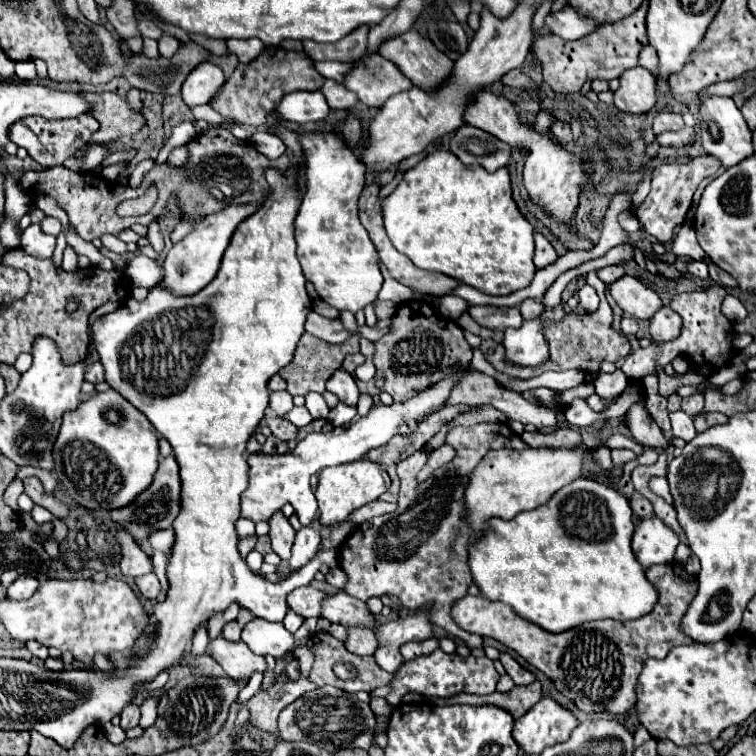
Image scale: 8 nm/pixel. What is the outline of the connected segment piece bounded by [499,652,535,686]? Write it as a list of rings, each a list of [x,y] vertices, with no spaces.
[[[503,652],[499,660],[501,660],[505,672],[511,676],[511,680],[513,680],[517,686],[527,686],[527,684],[535,682],[535,676],[533,676],[529,670],[525,670],[523,666],[519,666],[507,652]]]

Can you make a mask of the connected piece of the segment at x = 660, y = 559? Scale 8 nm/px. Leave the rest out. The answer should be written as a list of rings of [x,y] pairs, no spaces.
[[[641,518],[633,534],[633,552],[643,568],[673,562],[679,536],[661,518]]]

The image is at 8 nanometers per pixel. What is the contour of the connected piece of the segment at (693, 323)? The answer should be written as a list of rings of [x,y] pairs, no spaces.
[[[711,286],[705,292],[687,292],[687,294],[677,294],[671,300],[671,308],[683,318],[683,330],[681,336],[666,343],[651,344],[649,348],[639,348],[635,352],[631,352],[623,366],[621,372],[629,378],[629,380],[639,380],[645,374],[653,374],[655,372],[655,361],[662,361],[664,366],[670,363],[677,356],[685,356],[693,366],[707,366],[711,368],[711,372],[715,372],[717,368],[721,368],[723,364],[729,364],[733,346],[731,340],[735,336],[733,332],[733,324],[721,314],[721,302],[725,298],[725,288],[721,286]]]

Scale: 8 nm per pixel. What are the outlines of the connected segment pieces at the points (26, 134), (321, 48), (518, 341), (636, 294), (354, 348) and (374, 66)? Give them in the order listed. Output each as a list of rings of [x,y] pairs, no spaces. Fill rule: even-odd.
[[[81,114],[71,120],[45,120],[45,118],[21,118],[19,122],[11,124],[9,128],[9,140],[17,144],[19,148],[25,148],[29,156],[41,164],[43,168],[51,168],[57,164],[63,164],[67,158],[71,158],[87,140],[93,132],[99,130],[99,122],[89,116]]]
[[[359,26],[345,38],[335,44],[319,44],[313,40],[305,40],[303,48],[313,60],[337,60],[337,62],[353,62],[363,56],[367,46],[367,32],[369,26]]]
[[[563,306],[557,308],[545,308],[543,314],[535,320],[525,320],[519,330],[507,330],[505,332],[505,352],[507,362],[519,364],[519,366],[539,366],[549,356],[547,340],[541,332],[541,322],[547,320],[561,320],[565,316]]]
[[[623,276],[613,282],[611,296],[623,312],[631,314],[637,320],[649,320],[663,306],[657,292],[653,292],[633,276]]]
[[[305,332],[305,334],[301,336],[299,344],[297,344],[293,362],[287,364],[287,366],[279,372],[281,378],[287,382],[287,392],[293,394],[293,396],[295,396],[295,394],[305,396],[305,394],[309,394],[309,392],[319,392],[319,394],[323,394],[327,380],[333,376],[335,370],[341,368],[343,358],[345,358],[347,354],[351,354],[351,352],[359,352],[359,338],[361,338],[361,334],[351,336],[347,342],[343,342],[343,346],[333,346],[333,344],[327,344],[327,342],[323,342],[323,340],[319,340],[319,338],[315,338],[315,336],[311,336],[311,334]]]
[[[379,54],[359,60],[359,64],[345,76],[343,84],[371,108],[381,108],[393,94],[413,88],[411,80],[407,80],[393,62]]]

